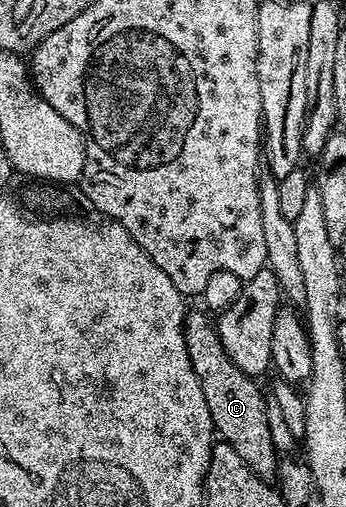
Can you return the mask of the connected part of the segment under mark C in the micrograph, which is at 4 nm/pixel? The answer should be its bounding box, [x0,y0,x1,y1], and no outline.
[183,312,280,481]

